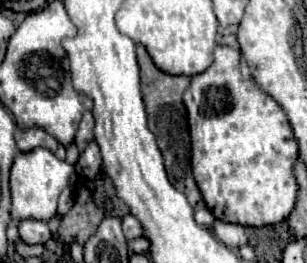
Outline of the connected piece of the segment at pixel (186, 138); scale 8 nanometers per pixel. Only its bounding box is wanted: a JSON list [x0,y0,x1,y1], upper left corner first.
[136,46,204,210]

